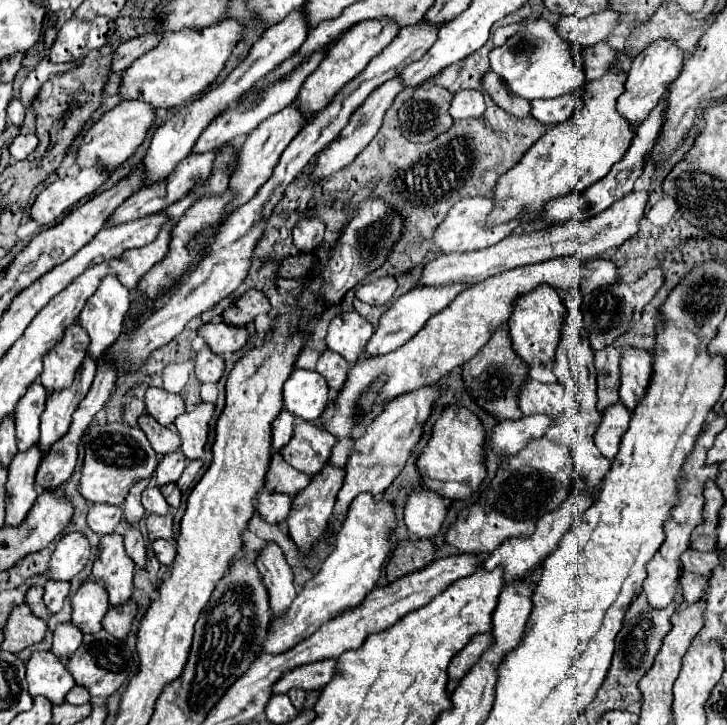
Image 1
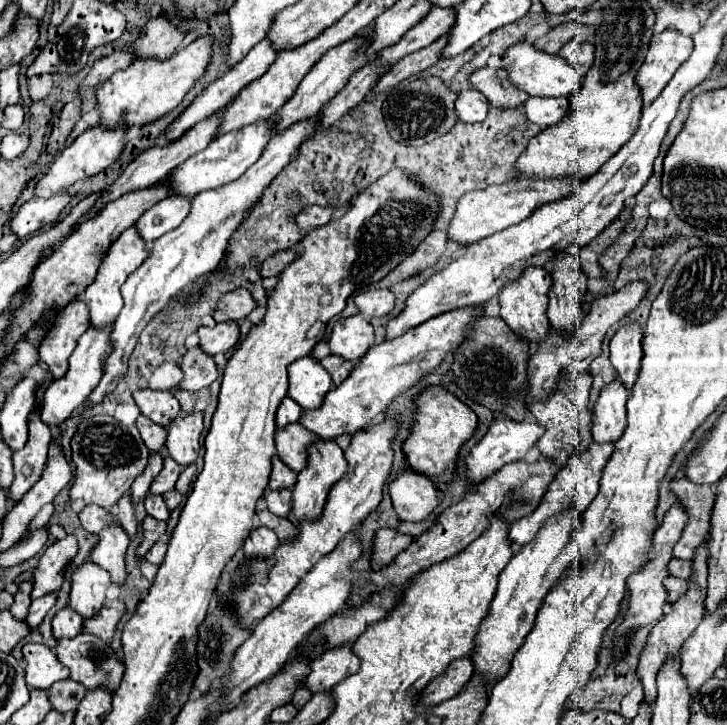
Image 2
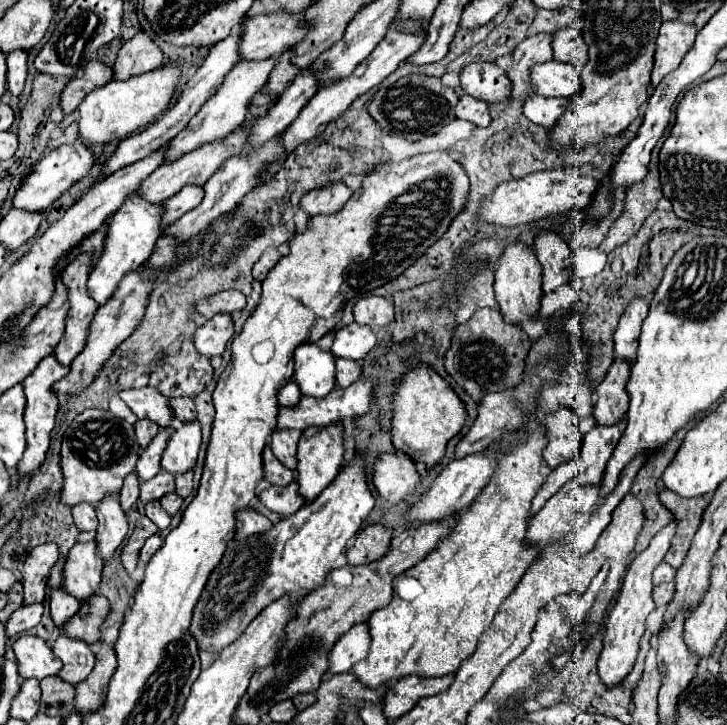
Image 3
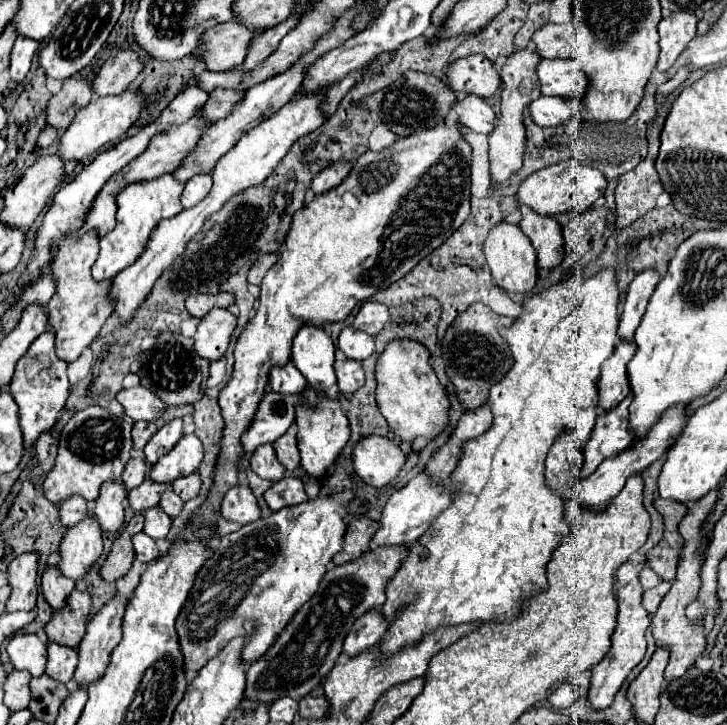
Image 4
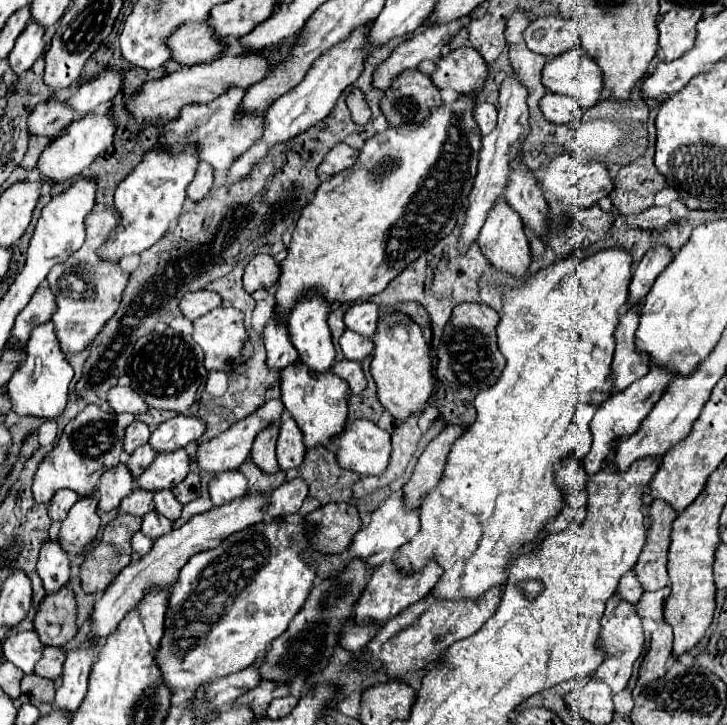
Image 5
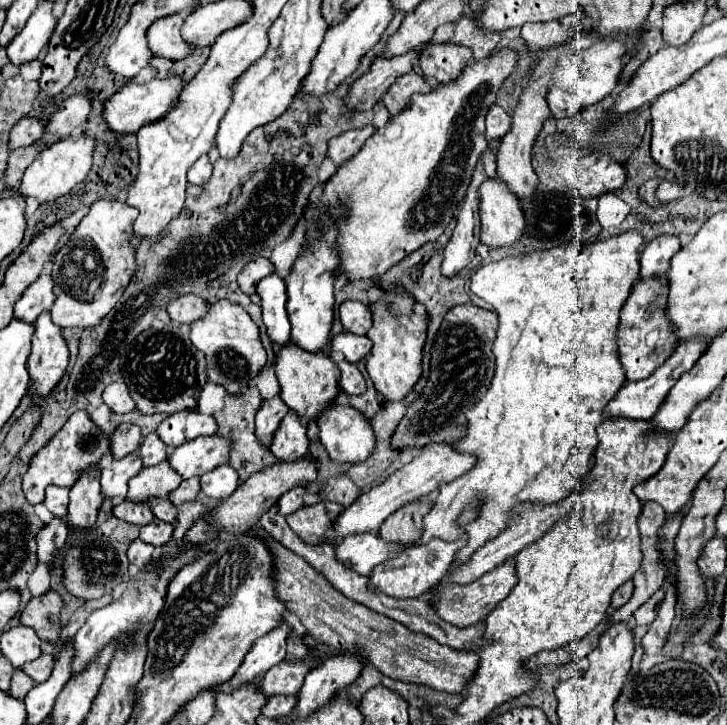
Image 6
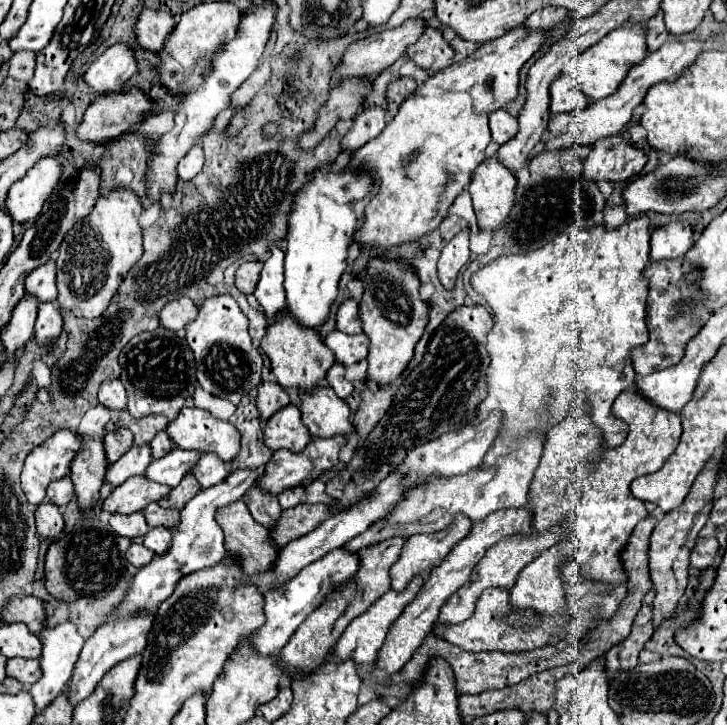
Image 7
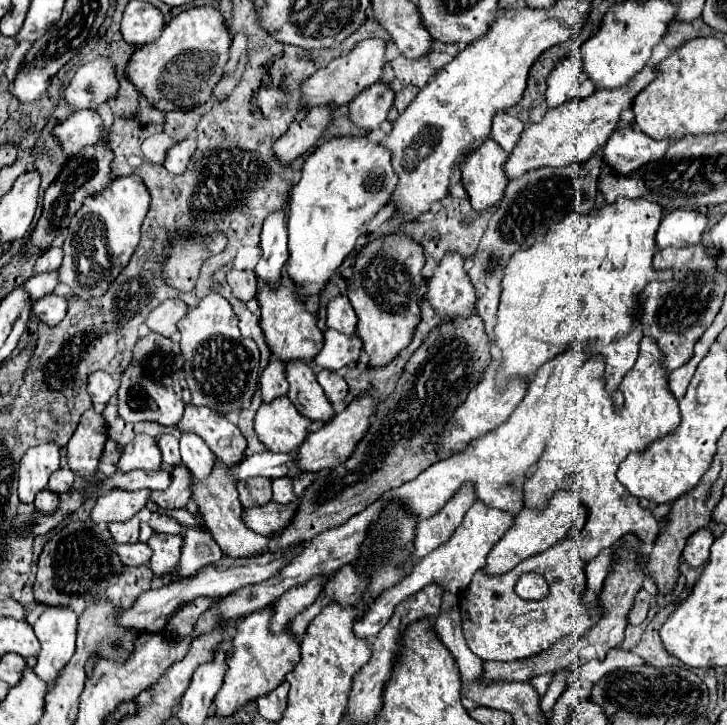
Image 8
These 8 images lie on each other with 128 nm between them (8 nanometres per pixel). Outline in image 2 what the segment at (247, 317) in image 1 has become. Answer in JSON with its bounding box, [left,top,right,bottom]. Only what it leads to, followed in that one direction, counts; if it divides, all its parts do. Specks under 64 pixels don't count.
[212,288,256,322]

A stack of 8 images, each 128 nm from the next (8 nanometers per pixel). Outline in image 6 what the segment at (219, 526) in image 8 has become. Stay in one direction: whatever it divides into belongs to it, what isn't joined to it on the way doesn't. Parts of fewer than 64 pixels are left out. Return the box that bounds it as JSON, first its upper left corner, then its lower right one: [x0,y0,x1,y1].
[252,528,480,694]

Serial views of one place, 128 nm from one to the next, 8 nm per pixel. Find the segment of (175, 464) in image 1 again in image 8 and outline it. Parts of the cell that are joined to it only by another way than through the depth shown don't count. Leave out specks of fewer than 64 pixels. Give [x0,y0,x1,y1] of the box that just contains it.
[108,516,140,544]

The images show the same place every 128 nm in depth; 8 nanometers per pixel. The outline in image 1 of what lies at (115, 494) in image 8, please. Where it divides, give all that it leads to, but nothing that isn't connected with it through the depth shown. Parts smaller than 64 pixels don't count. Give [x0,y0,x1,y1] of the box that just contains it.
[174,402,214,460]

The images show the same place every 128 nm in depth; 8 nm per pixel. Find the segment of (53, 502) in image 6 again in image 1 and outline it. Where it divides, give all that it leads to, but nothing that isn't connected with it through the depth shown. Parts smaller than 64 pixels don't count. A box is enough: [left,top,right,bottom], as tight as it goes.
[86,504,122,536]

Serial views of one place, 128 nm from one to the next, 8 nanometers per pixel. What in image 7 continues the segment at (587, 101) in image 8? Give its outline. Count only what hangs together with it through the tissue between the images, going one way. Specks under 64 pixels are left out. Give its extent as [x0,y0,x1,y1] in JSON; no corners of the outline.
[542,40,708,152]

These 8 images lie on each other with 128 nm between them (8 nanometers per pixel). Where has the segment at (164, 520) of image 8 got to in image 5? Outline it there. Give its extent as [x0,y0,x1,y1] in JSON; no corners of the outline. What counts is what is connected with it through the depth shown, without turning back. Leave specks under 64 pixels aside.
[154,490,182,520]

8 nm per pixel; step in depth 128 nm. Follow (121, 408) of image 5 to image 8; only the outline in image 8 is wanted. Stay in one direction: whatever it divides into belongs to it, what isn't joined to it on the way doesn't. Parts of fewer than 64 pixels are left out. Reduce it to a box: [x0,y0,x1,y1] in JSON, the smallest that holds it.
[86,372,120,406]

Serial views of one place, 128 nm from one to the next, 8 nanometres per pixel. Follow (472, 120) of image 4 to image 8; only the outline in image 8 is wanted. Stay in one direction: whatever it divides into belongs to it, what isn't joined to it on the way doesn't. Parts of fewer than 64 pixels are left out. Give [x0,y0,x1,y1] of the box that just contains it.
[490,112,524,152]

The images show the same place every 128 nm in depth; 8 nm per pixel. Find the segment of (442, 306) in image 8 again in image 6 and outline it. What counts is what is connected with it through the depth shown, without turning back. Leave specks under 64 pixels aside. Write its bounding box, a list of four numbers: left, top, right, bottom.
[442,170,488,278]

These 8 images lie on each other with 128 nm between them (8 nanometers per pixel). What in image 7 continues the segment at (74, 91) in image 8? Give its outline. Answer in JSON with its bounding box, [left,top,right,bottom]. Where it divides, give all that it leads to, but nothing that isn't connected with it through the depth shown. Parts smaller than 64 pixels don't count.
[82,44,136,94]

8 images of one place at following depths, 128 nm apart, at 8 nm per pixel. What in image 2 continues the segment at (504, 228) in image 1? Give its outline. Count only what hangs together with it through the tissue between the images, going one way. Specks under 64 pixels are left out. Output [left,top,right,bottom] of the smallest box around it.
[448,178,578,246]

